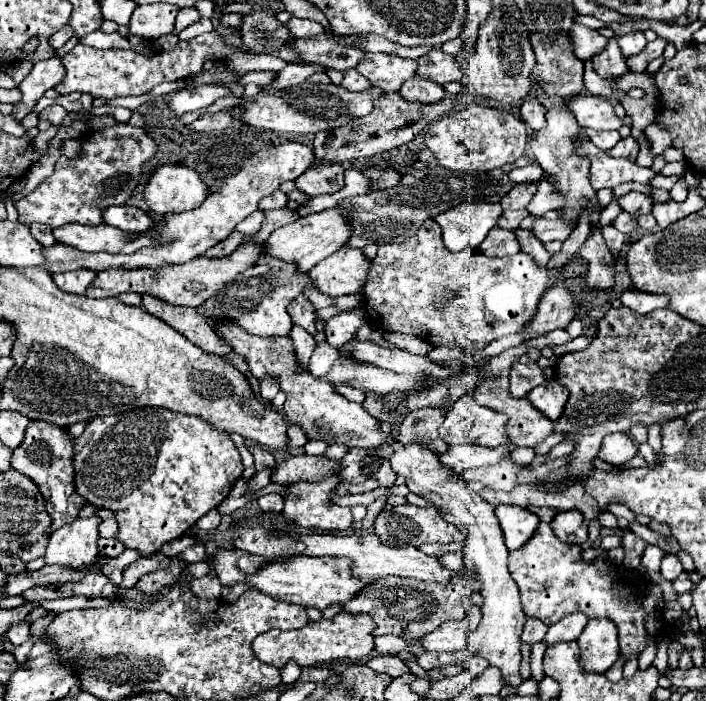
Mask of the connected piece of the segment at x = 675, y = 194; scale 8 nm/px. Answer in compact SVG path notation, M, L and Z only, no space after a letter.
M681 176L680 180L671 188L669 192L672 200L676 202L683 202L686 200L689 192L689 186L685 182L683 176Z

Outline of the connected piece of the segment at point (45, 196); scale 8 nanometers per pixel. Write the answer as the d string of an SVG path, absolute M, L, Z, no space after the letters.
M116 125L98 133L92 133L84 141L82 155L78 159L60 157L54 173L44 179L30 195L14 203L18 221L24 225L44 223L48 227L62 227L78 221L96 225L102 223L102 209L110 205L124 205L134 187L142 181L144 163L156 153L156 143L140 129L132 125Z

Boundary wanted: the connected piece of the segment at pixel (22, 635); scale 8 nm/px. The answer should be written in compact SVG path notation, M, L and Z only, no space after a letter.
M24 621L10 625L10 629L6 631L6 635L8 635L8 639L12 641L12 645L22 645L24 641L30 639L30 629L28 629L28 627L30 627L30 625L24 623Z

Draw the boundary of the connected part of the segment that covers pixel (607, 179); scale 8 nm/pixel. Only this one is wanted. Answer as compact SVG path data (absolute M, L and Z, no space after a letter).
M580 139L578 149L582 155L588 155L592 161L590 167L590 183L596 191L606 187L616 187L620 183L638 181L638 183L650 183L650 179L656 175L650 167L640 167L636 161L628 159L614 159L608 157L602 149L594 147L588 139Z

